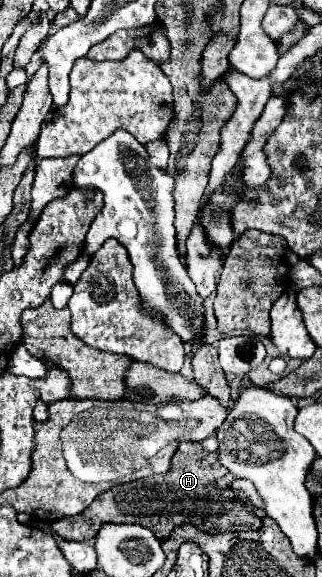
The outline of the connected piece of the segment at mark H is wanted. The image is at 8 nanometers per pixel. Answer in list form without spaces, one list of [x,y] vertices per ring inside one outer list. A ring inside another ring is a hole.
[[[180,442],[176,454],[172,456],[172,466],[168,474],[158,474],[152,478],[142,478],[114,486],[112,490],[100,494],[88,510],[72,518],[60,518],[50,524],[50,528],[66,540],[90,540],[104,522],[130,522],[148,526],[158,540],[166,540],[172,528],[180,524],[196,524],[210,534],[224,530],[256,530],[260,528],[260,518],[252,514],[252,506],[244,504],[234,492],[220,492],[214,488],[218,478],[226,476],[226,470],[220,466],[214,452],[204,452],[196,442]],[[190,502],[194,510],[180,510],[178,506]]]

